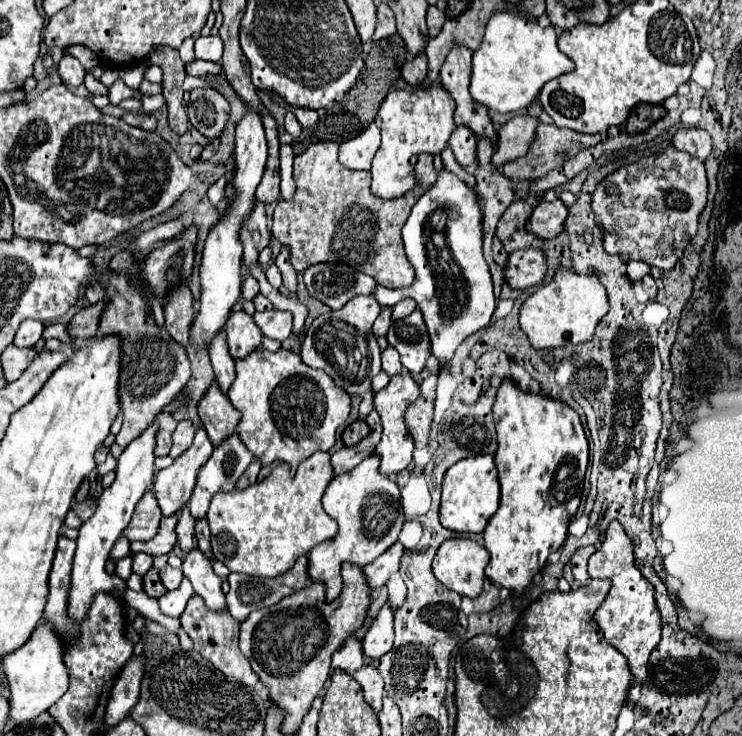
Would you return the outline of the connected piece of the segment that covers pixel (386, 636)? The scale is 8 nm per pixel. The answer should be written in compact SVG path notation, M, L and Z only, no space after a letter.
M386 603L386 607L380 611L368 633L364 635L364 647L362 653L368 659L380 659L392 649L394 641L394 629L392 629L392 613Z

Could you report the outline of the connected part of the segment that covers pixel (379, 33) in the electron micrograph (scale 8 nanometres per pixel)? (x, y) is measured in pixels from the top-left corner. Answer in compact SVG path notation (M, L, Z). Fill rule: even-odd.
M380 5L378 7L378 25L376 25L376 33L372 37L374 43L378 43L380 39L388 39L396 35L396 19L394 13L388 5Z

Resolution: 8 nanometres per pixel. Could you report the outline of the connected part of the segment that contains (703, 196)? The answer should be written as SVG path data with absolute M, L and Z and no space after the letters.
M676 147L640 159L608 175L592 195L596 221L604 227L604 249L610 255L628 255L664 271L684 257L684 249L698 233L698 219L708 201L704 163Z

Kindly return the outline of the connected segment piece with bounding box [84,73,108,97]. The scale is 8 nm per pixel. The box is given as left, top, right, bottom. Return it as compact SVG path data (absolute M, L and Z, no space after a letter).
M86 73L86 89L88 89L88 93L92 95L92 97L96 97L96 95L108 95L108 87L106 85L102 85L98 79L94 79L90 73Z

